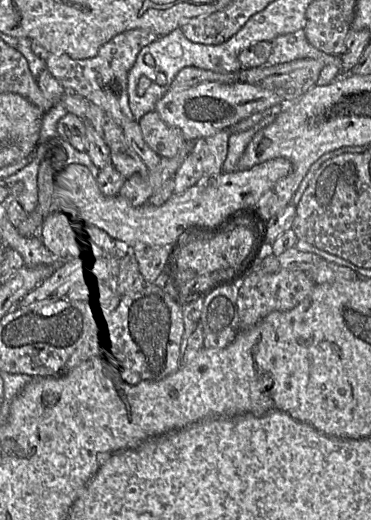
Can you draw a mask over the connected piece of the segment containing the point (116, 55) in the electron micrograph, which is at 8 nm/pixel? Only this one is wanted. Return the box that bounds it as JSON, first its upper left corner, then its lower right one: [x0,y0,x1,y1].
[45,29,160,128]

